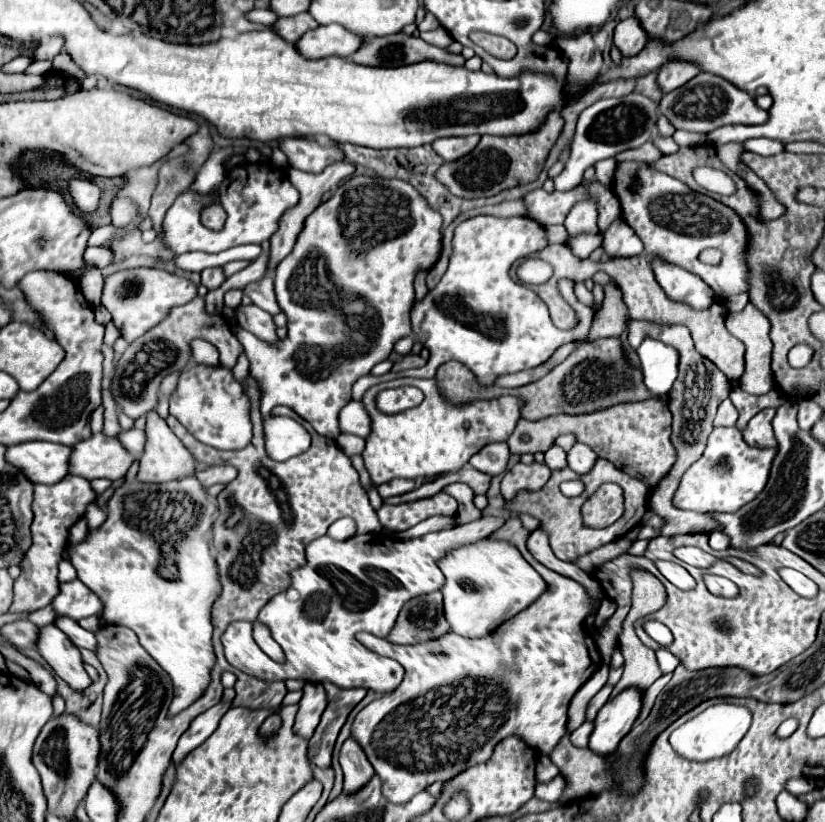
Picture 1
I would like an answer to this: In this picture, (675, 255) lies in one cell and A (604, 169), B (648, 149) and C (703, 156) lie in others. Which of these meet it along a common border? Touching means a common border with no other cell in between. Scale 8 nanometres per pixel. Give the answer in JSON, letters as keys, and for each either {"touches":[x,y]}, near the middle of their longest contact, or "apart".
{"A":{"touches":[613,175]},"B":{"touches":[634,160]},"C":{"touches":[676,178]}}

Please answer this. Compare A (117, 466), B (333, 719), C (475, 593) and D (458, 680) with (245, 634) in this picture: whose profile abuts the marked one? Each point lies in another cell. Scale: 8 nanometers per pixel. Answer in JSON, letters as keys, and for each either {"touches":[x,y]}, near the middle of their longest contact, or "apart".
{"A":"apart","B":{"touches":[343,687]},"C":{"touches":[448,551]},"D":{"touches":[381,655]}}

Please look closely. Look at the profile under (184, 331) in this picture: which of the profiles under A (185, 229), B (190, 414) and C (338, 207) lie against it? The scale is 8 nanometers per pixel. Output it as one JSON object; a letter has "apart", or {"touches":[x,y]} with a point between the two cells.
{"A":"apart","B":{"touches":[225,366]},"C":{"touches":[236,337]}}

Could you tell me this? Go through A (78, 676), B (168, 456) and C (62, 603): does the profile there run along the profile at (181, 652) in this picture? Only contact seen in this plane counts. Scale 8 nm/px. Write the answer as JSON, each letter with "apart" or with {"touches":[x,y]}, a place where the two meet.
{"A":"apart","B":{"touches":[163,482]},"C":{"touches":[94,594]}}

